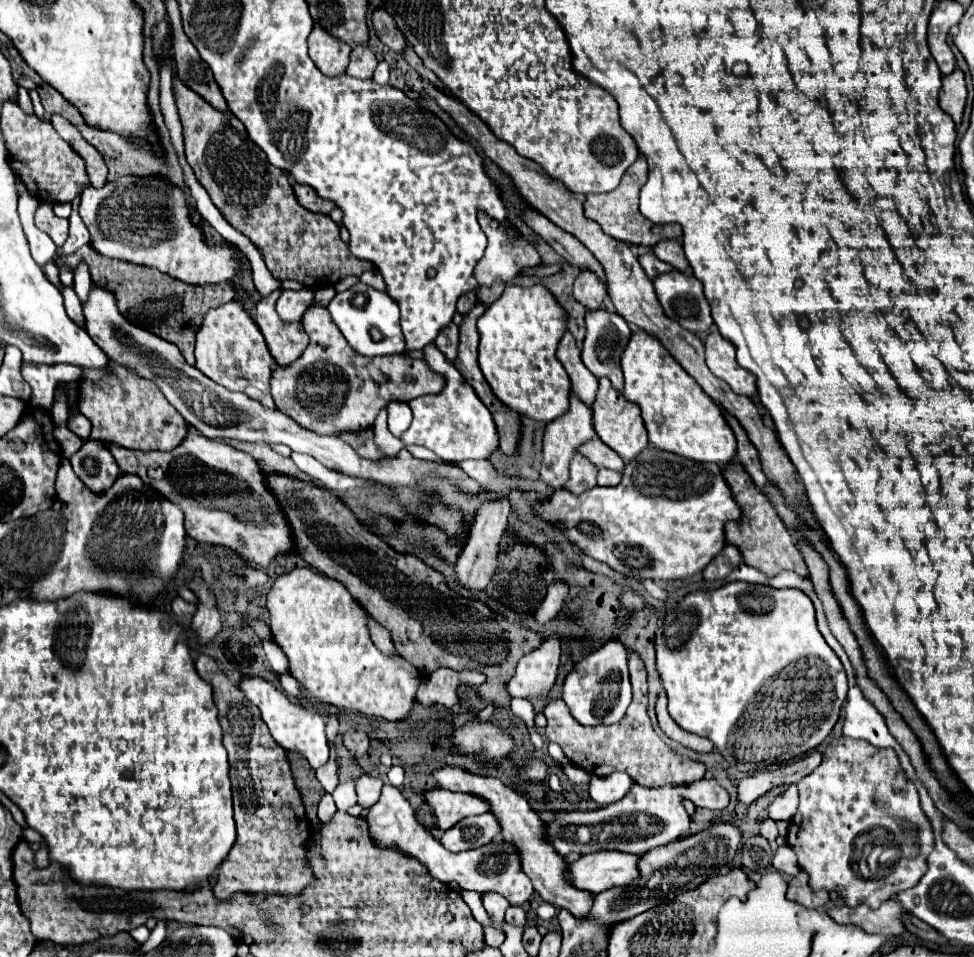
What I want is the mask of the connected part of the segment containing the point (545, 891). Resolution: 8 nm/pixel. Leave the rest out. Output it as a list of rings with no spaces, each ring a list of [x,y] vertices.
[[[446,765],[446,767],[434,769],[430,775],[438,783],[438,787],[444,787],[444,789],[450,789],[450,791],[474,793],[474,795],[486,799],[490,803],[490,811],[496,815],[496,819],[502,825],[504,841],[510,843],[512,847],[516,847],[516,851],[520,855],[522,871],[532,879],[532,885],[538,891],[538,895],[554,907],[564,907],[564,909],[572,911],[572,915],[576,915],[578,919],[584,919],[584,915],[588,915],[588,911],[592,909],[592,897],[594,895],[588,893],[588,891],[576,891],[576,887],[572,887],[568,883],[568,879],[564,879],[566,859],[562,855],[558,855],[554,845],[546,839],[546,823],[540,819],[538,811],[534,811],[530,807],[530,803],[526,801],[524,795],[506,787],[498,777],[476,775],[476,773],[470,773],[462,767]]]

